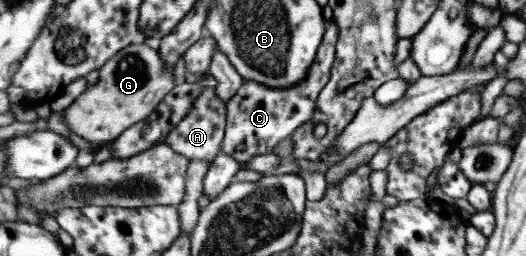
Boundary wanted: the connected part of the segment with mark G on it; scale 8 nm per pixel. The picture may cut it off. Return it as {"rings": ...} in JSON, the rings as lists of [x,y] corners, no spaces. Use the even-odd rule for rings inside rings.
{"rings":[[[133,44],[121,50],[99,70],[99,79],[64,111],[71,131],[94,146],[114,143],[121,134],[148,119],[165,97],[175,89],[173,67],[168,67],[162,52],[147,45]]]}

